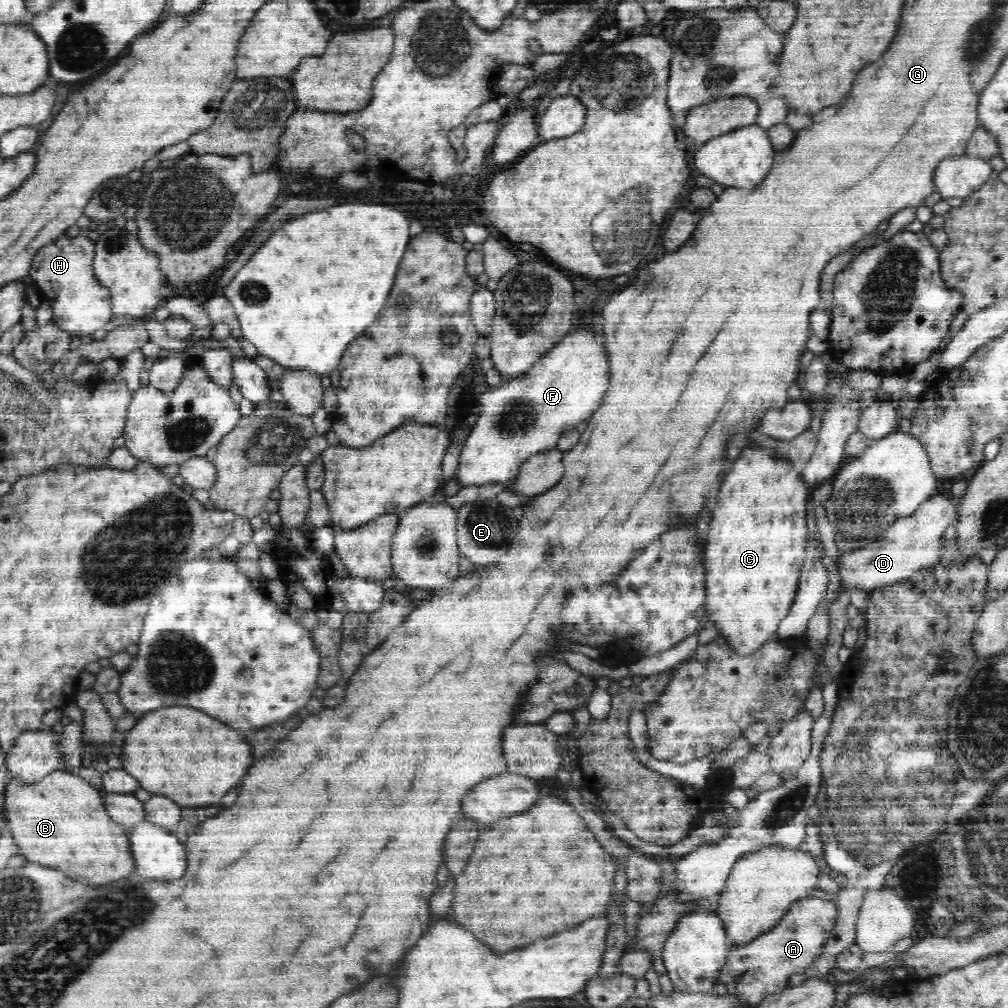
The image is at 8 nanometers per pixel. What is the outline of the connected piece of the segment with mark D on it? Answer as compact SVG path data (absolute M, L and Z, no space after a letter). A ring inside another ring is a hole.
M939 493L933 494L918 506L914 514L890 524L878 542L837 556L838 576L843 589L871 591L882 586L890 586L936 564L942 558L944 544L948 543L953 524L960 515L961 510L957 508L956 499ZM945 535L947 539L944 539Z

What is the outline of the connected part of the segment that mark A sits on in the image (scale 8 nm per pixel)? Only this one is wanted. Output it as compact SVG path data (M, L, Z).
M806 897L802 900L796 900L787 909L786 914L769 931L762 933L751 943L743 944L741 947L730 946L724 966L719 972L720 984L724 984L728 992L738 994L745 1001L746 1006L755 1007L762 1000L774 994L783 992L788 986L788 978L792 974L802 974L812 966L814 960L821 954L825 947L825 942L829 939L831 932L836 924L837 905L834 901L827 901L820 897Z

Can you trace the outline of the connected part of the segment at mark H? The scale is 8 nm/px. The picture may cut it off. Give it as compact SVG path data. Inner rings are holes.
M63 235L44 246L32 262L30 280L40 293L41 301L50 303L51 322L74 335L91 335L111 326L114 318L111 308L111 292L98 283L93 272L95 243L84 235L69 238Z

